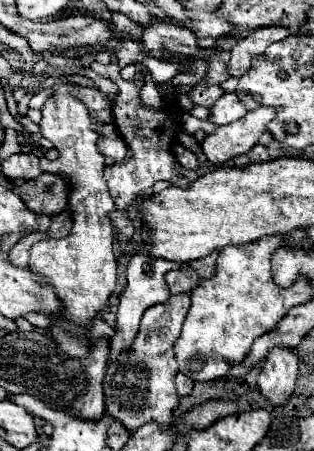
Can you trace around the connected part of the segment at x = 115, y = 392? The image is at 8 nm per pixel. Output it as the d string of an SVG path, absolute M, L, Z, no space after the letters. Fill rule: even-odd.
M177 294L167 302L145 310L133 350L121 352L119 358L107 368L103 380L105 412L113 420L119 420L131 434L147 422L157 422L163 430L167 430L173 420L173 412L179 406L179 394L175 388L175 376L179 368L173 354L173 342L181 332L189 306L189 294Z

